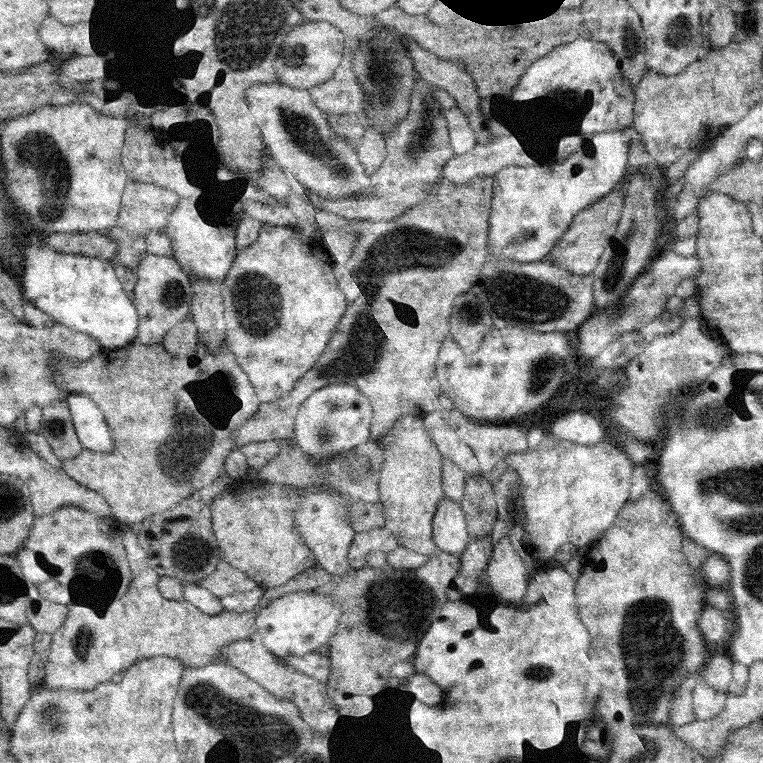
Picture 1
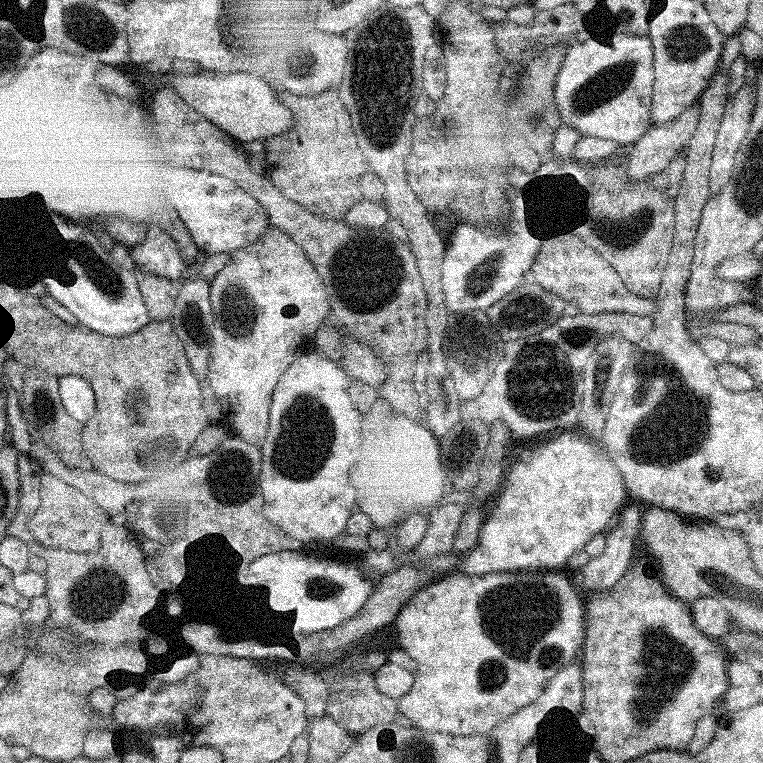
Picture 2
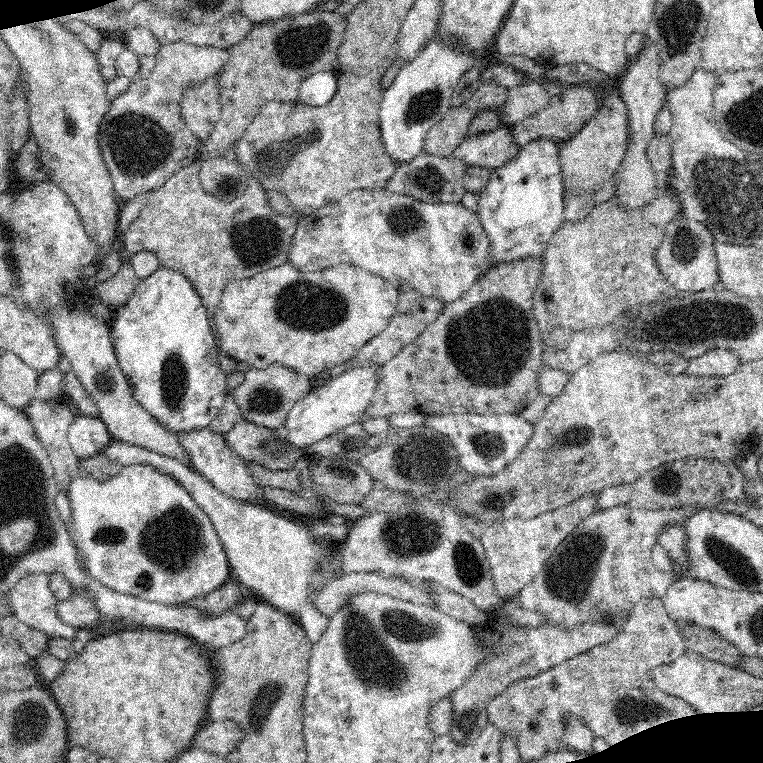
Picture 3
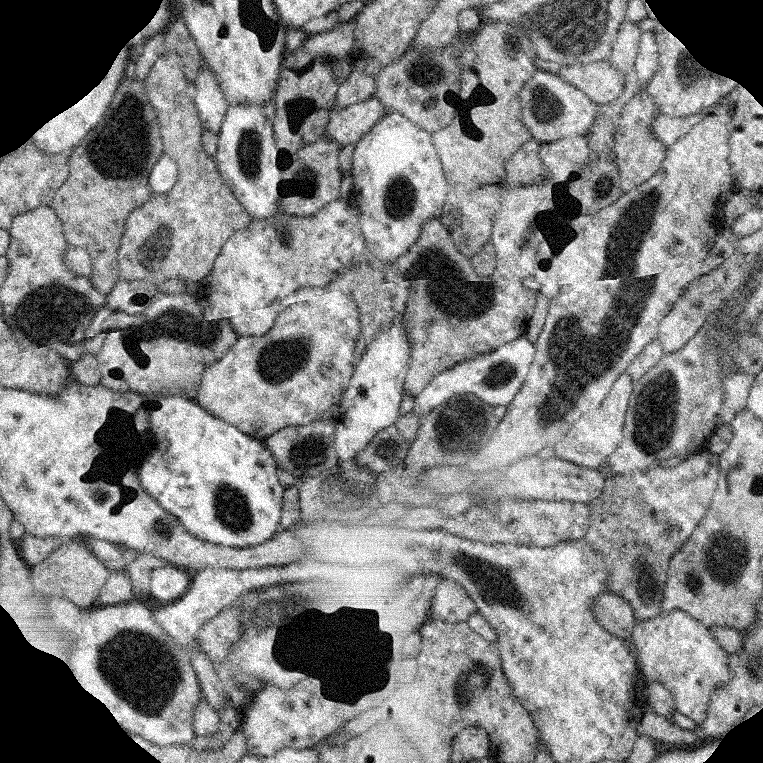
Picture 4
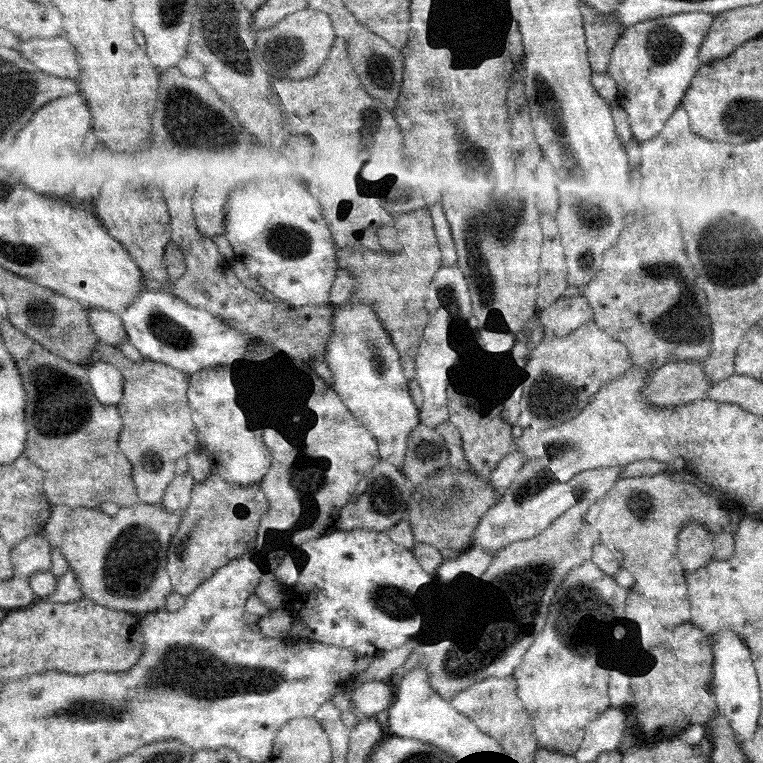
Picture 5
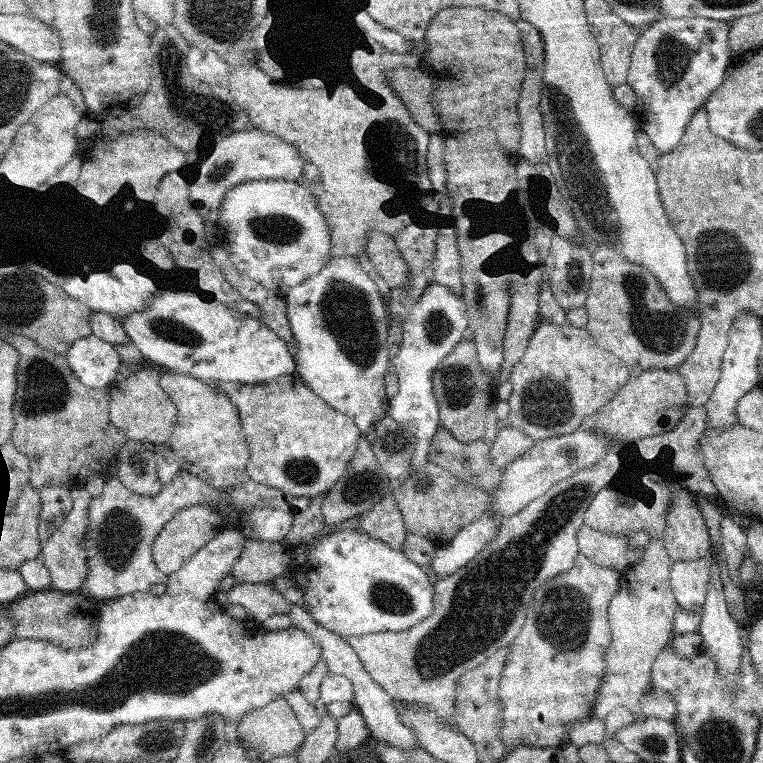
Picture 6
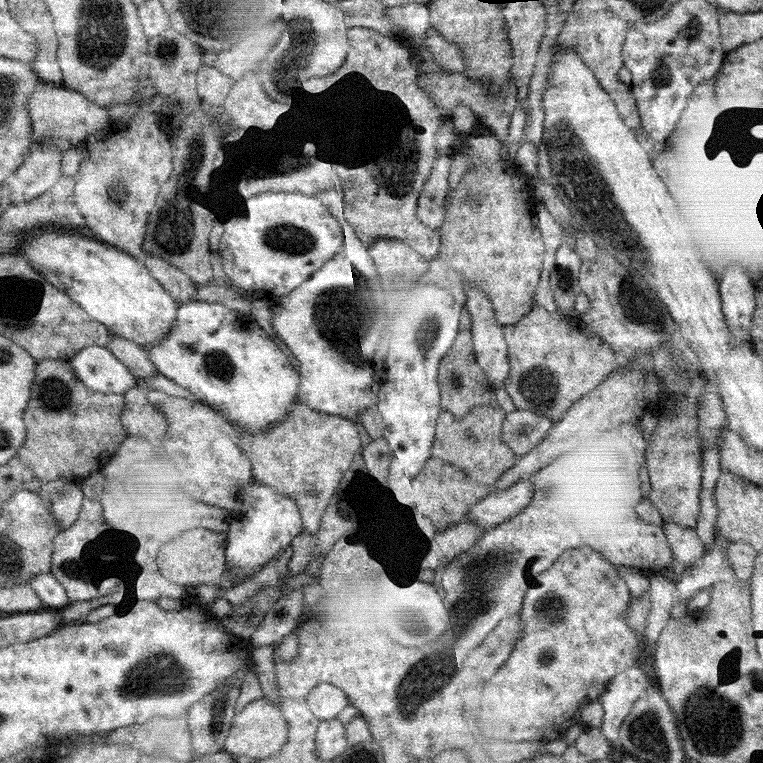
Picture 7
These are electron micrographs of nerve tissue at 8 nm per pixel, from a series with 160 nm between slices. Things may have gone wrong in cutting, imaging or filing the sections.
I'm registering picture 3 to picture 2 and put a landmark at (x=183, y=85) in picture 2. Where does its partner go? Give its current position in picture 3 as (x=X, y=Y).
(x=639, y=135)

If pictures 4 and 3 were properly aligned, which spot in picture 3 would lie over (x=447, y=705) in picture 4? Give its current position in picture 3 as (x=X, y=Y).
(x=245, y=681)

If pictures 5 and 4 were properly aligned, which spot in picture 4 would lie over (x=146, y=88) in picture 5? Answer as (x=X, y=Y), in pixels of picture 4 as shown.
(x=426, y=6)

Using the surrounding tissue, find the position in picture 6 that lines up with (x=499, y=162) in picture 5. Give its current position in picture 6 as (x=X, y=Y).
(x=516, y=170)

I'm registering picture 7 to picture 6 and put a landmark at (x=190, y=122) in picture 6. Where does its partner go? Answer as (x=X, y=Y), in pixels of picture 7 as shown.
(x=193, y=134)

